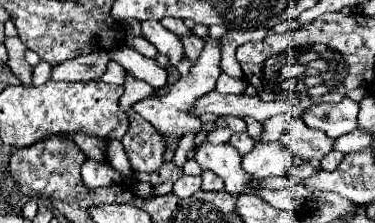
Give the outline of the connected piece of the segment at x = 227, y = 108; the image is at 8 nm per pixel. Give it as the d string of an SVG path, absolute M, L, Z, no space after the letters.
M210 91L210 95L204 95L194 105L196 115L214 113L214 115L234 115L234 117L252 117L258 123L264 123L266 119L272 119L274 115L292 115L302 117L302 109L296 105L288 105L284 101L262 101L258 97L250 97L246 93L240 95L222 95L218 91Z

